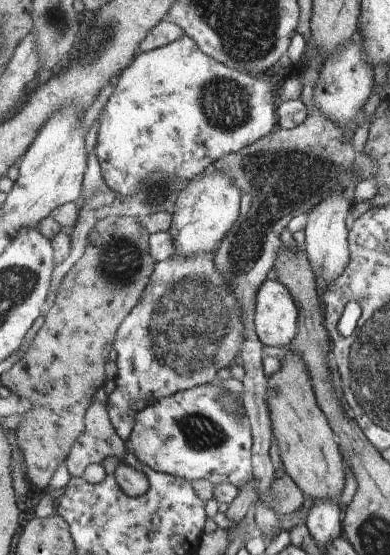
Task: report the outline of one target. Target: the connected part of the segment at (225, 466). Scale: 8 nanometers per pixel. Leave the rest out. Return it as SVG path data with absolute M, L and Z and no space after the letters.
M204 384L175 393L151 406L148 405L134 416L133 432L126 439L128 451L157 472L170 474L189 482L208 480L214 486L231 483L237 488L248 484L254 477L253 429L244 413L232 414L228 411L224 403L225 395L226 391L222 387Z

